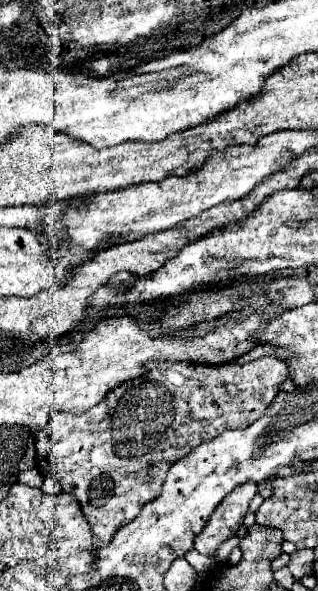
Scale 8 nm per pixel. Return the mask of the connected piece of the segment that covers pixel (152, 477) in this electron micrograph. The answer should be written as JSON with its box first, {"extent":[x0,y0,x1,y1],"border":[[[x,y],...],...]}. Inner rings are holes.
{"extent":[36,358,288,548],"border":[[[266,358],[266,362],[256,360],[244,366],[156,362],[156,366],[144,376],[116,386],[104,396],[104,400],[78,416],[52,412],[50,422],[40,430],[36,440],[36,468],[42,476],[52,476],[60,482],[62,492],[76,496],[82,506],[82,514],[94,532],[94,544],[102,548],[124,524],[132,522],[140,514],[140,508],[148,500],[156,498],[156,492],[160,492],[160,484],[164,482],[164,472],[168,472],[168,464],[172,464],[172,460],[178,460],[184,452],[216,438],[224,430],[246,428],[252,420],[258,420],[286,378],[288,368],[276,358]],[[126,458],[138,458],[138,468],[120,468]]]}

